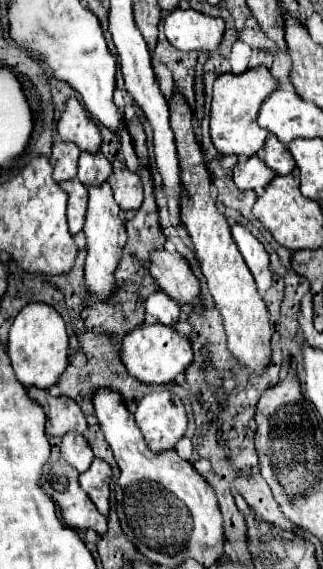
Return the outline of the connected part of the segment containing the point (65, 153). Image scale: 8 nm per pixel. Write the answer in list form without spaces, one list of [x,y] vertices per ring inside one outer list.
[[[65,141],[53,143],[51,165],[55,169],[53,179],[57,183],[77,177],[77,157],[79,157],[79,147],[75,147],[75,143],[65,143]]]

